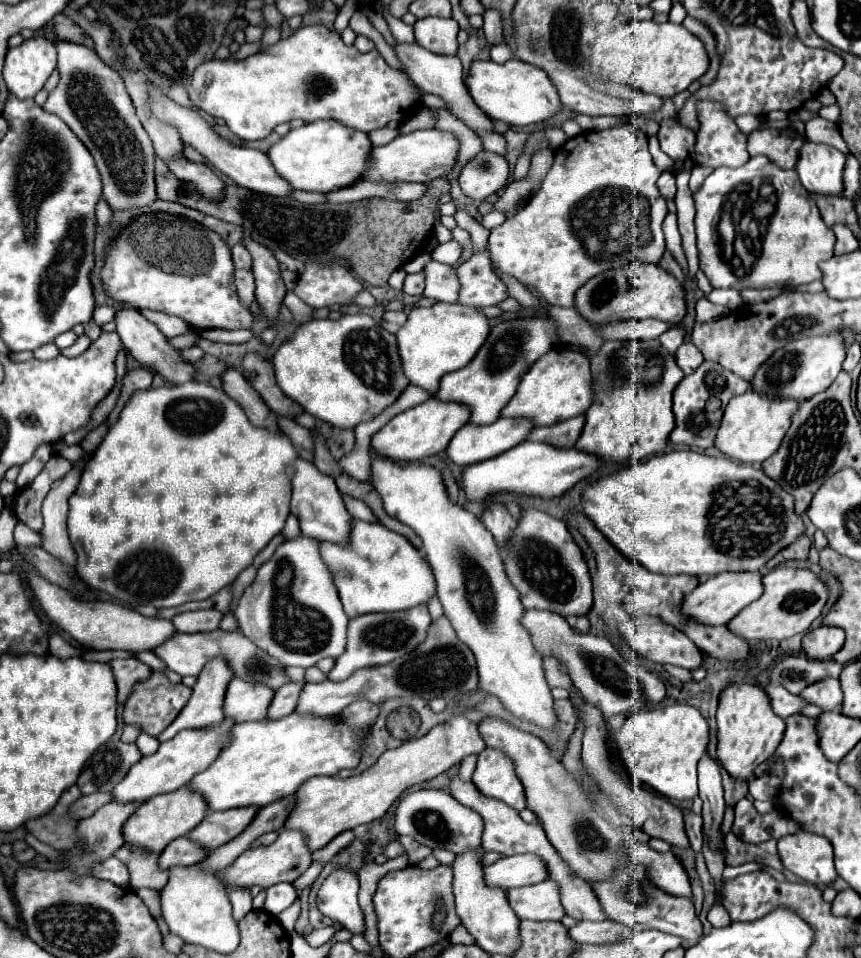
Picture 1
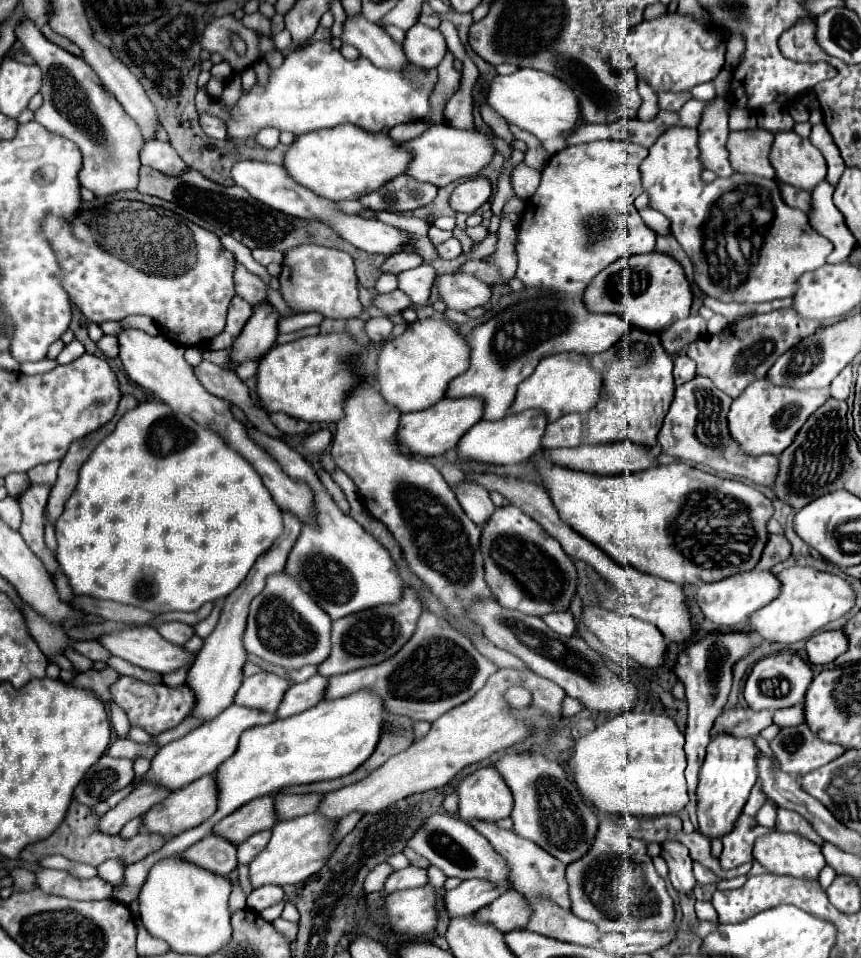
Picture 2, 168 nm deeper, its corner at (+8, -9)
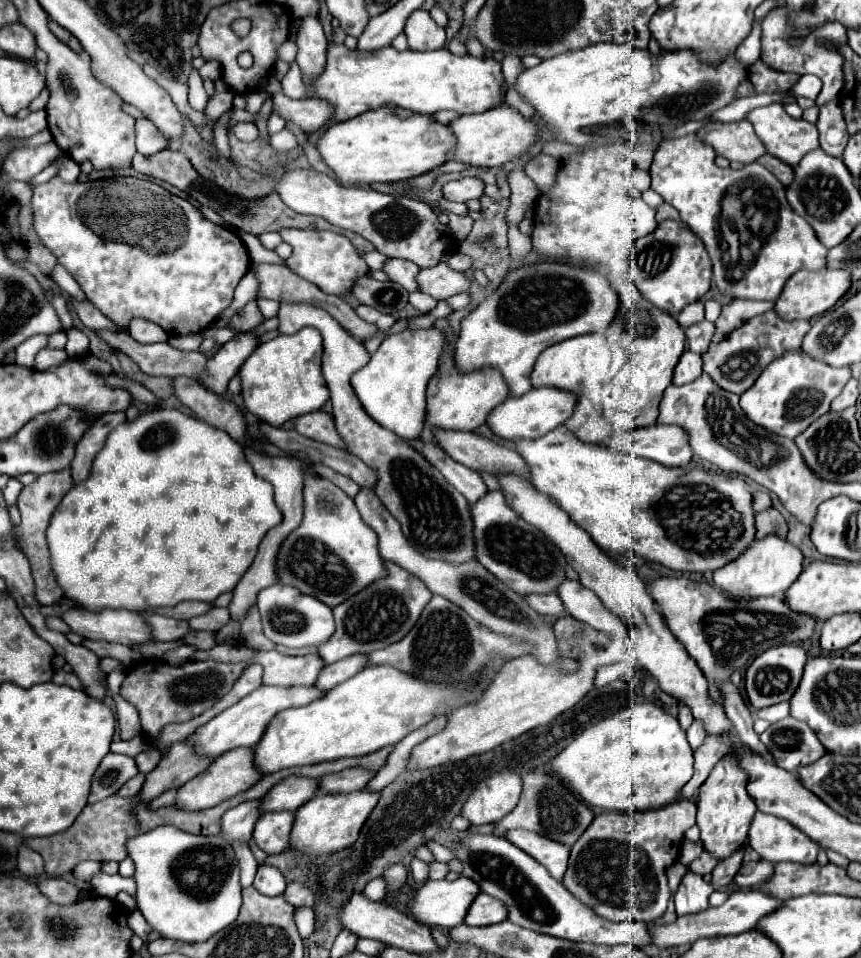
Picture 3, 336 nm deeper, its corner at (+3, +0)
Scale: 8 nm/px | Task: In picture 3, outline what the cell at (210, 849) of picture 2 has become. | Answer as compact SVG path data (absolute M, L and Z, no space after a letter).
M253 800L227 810L221 818L221 836L225 836L225 840L229 840L231 844L249 842L253 834L253 826L259 818L257 806L259 806L259 800Z

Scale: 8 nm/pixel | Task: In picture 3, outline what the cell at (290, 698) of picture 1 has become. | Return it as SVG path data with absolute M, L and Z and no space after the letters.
M351 656L351 658L339 660L335 664L329 664L319 672L315 688L319 688L321 692L327 692L327 690L335 688L337 684L349 680L357 672L361 672L365 668L365 664L367 664L367 656Z

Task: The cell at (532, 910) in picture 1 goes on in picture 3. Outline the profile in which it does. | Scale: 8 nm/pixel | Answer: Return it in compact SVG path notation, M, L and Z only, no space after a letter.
M481 892L475 902L471 904L467 916L465 916L465 924L467 926L489 926L489 924L497 924L507 920L507 908L505 904L501 904L501 900Z

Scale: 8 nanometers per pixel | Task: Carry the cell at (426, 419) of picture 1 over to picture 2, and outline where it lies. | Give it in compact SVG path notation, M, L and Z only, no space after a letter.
M444 397L442 401L438 401L436 405L418 411L418 413L404 413L400 417L400 427L398 427L398 439L402 443L408 445L410 453L414 455L424 455L424 457L432 457L432 455L444 455L448 449L456 447L458 441L462 439L462 435L476 425L482 419L484 413L484 401L476 399L476 397L464 397L464 399L450 399Z

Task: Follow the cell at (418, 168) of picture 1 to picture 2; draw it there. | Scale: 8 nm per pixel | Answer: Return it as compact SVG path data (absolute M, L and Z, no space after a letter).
M448 123L432 125L424 135L408 141L406 147L412 153L412 161L406 169L406 175L414 177L418 181L434 183L438 187L444 187L444 185L458 181L458 179L476 177L492 161L492 157L496 153L496 147L494 147L490 133L484 133L478 127L456 129Z

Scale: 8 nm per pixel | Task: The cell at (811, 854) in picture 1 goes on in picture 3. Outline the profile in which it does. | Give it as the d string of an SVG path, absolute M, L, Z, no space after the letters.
M757 812L753 818L753 824L749 828L749 846L763 858L769 862L781 862L781 860L789 860L789 862L797 862L797 864L815 864L817 862L817 854L821 850L821 846L811 840L809 836L805 836L799 828L795 828L793 824L789 824L783 818L765 814L765 812Z

